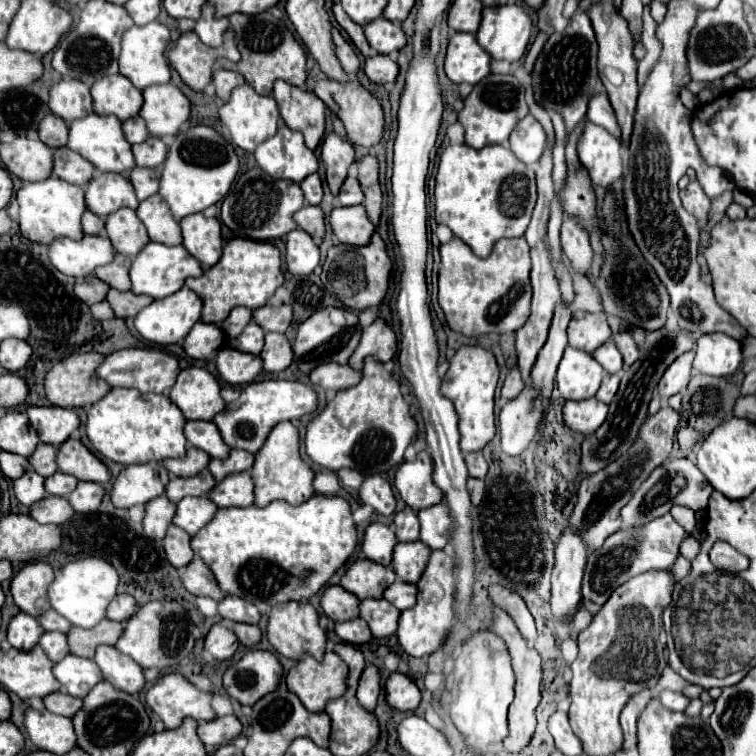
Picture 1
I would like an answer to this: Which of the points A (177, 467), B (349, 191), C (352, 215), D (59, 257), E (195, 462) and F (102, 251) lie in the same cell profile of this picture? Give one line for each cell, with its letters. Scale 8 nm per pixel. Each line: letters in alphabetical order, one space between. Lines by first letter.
A E
B
C
D F

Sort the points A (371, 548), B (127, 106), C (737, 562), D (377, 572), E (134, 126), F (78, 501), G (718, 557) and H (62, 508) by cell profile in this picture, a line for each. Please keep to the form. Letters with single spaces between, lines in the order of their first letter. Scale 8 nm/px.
A
B
C G
D
E
F
H

